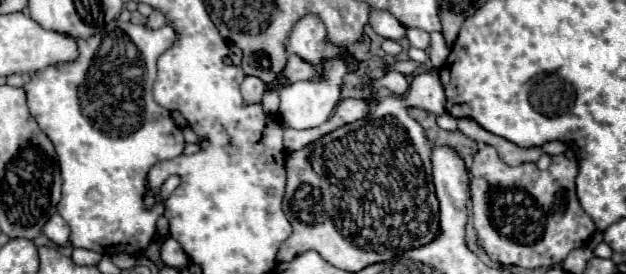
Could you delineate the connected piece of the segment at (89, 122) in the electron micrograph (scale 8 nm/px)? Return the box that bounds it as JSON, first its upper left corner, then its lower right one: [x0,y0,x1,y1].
[22,20,184,254]

